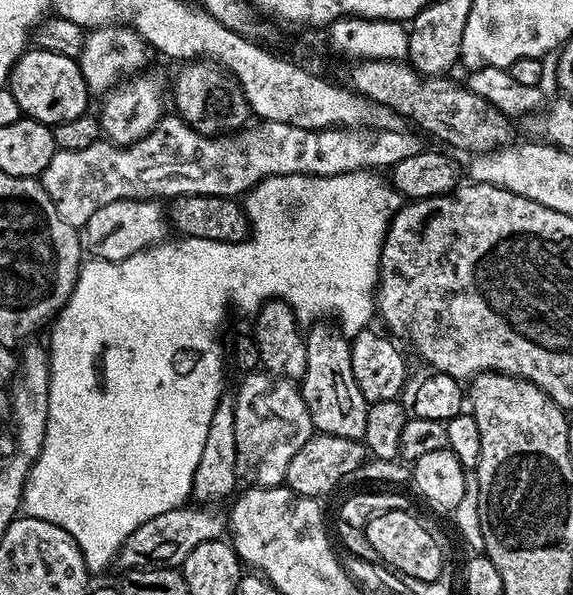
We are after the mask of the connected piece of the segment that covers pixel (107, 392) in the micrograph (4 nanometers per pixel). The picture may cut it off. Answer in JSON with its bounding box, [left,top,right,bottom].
[20,169,404,575]

